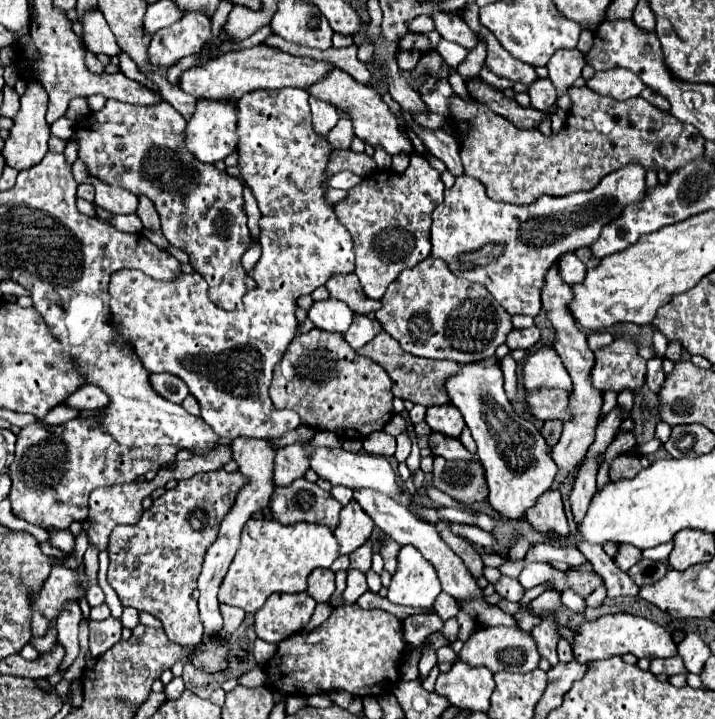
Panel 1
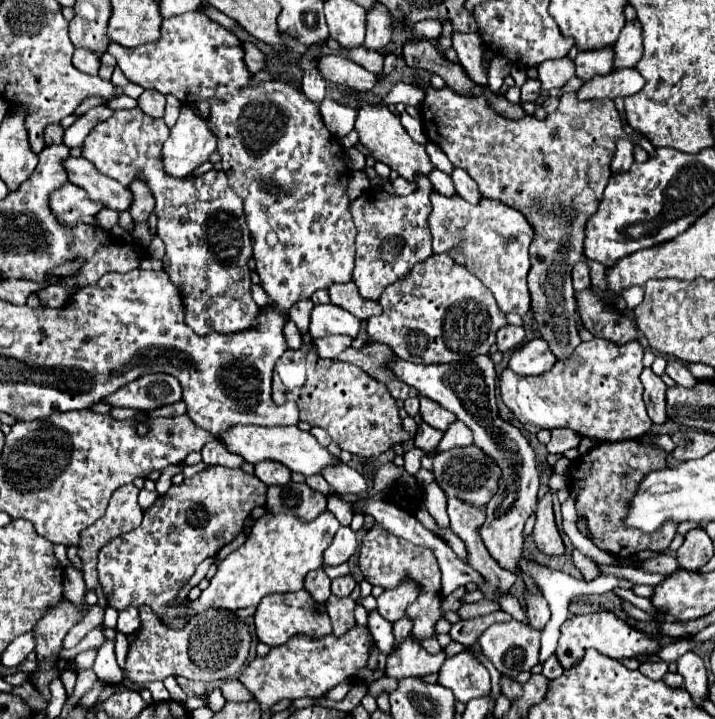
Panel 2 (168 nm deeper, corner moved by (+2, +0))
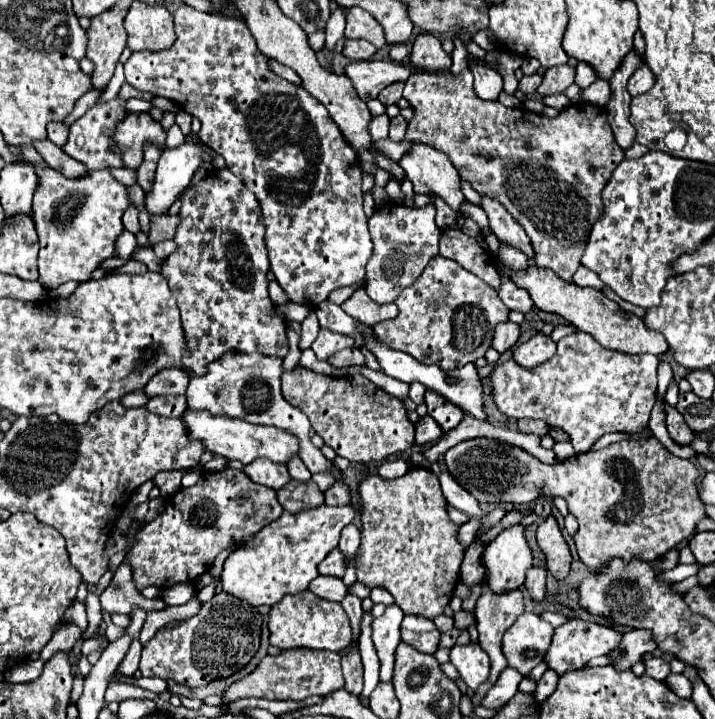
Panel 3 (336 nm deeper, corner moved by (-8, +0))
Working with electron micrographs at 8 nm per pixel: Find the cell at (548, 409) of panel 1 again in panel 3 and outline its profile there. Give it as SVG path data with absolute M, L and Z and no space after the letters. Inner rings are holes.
M574 332L558 342L556 354L536 368L518 366L514 360L496 364L490 372L490 388L494 404L508 418L538 418L548 426L562 428L568 434L576 454L588 452L598 438L610 432L640 432L648 426L652 406L656 402L656 356L628 356L622 352L602 348L592 336L584 332Z

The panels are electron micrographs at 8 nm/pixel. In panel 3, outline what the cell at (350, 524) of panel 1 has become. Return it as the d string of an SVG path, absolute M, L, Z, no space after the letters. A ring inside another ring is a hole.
M332 550L318 566L318 572L322 576L334 576L334 578L342 578L346 568L344 568L344 562L340 558L340 550Z

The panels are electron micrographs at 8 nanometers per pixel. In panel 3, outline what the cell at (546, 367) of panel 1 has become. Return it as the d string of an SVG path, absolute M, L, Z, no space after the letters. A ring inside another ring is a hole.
M536 334L536 336L532 336L528 342L518 344L518 346L512 350L512 358L514 358L520 366L534 368L534 366L546 362L548 358L552 358L554 352L556 352L556 344L552 342L552 338L550 338L550 336L544 336L544 334Z

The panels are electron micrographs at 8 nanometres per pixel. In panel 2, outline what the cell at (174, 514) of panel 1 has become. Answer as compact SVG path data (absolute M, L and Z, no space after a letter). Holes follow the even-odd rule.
M210 466L208 470L198 472L192 478L184 478L180 486L172 486L164 496L158 496L158 500L150 508L146 508L144 520L138 528L110 540L100 550L98 576L102 590L108 598L108 606L118 612L128 606L136 608L150 606L166 628L182 630L196 614L188 614L188 600L182 600L176 606L170 604L176 600L178 592L190 582L198 564L204 558L216 554L224 544L232 542L234 536L242 530L244 520L252 512L252 508L262 506L264 502L266 502L266 486L258 478L246 474L240 468Z

